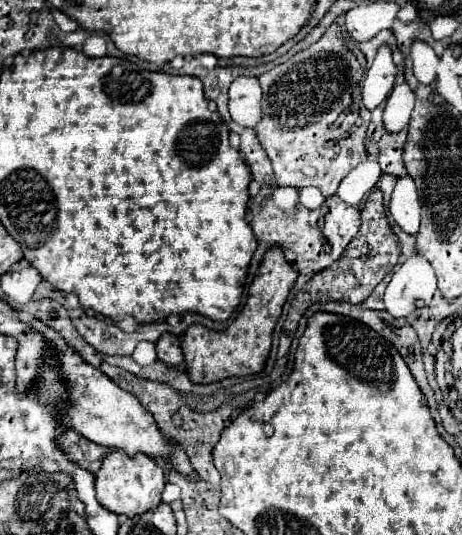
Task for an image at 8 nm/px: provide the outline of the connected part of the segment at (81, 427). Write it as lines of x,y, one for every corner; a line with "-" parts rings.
59,345
59,363
61,363
61,373
67,379
71,389
71,409
65,415
67,427
73,427
81,435
85,435
89,441
95,441
107,447
117,447
127,455
147,453
151,457
161,457
167,465
175,467
175,471
185,479
199,481
199,475
193,471
185,451
175,441
159,433
159,427
153,415
139,403
139,399
135,399
135,395
131,395
129,391
123,391
107,375
103,375
89,363
83,363
81,357
73,349
67,349
65,345
63,347

